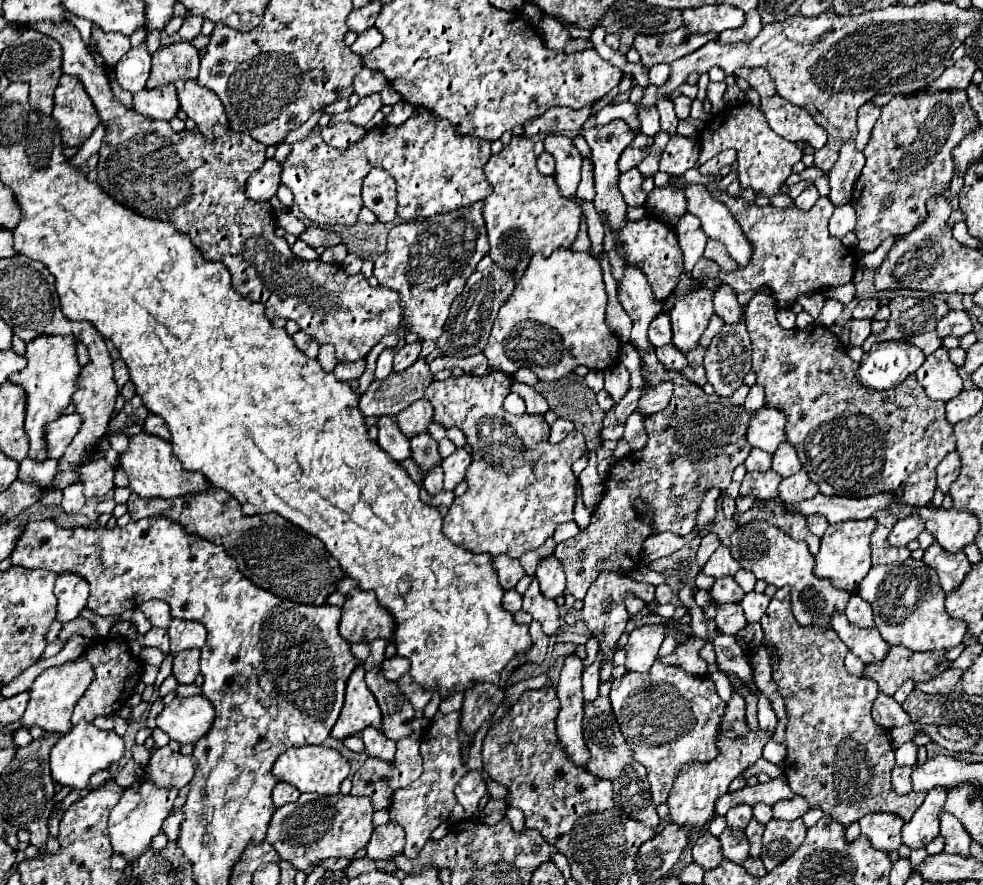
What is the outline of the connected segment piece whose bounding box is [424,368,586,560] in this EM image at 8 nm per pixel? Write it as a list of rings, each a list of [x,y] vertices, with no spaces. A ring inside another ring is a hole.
[[[488,368],[484,376],[462,374],[446,382],[434,380],[424,396],[434,406],[434,418],[444,428],[460,428],[474,448],[466,474],[470,486],[444,518],[444,534],[474,553],[489,553],[492,560],[503,551],[518,559],[522,552],[542,546],[558,524],[574,520],[578,480],[572,464],[586,452],[586,438],[576,430],[554,446],[548,442],[550,426],[544,416],[508,414],[502,402],[510,386],[510,374]]]

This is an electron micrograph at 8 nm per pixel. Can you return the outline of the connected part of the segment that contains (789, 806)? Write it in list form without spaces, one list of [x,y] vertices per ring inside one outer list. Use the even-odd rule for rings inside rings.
[[[794,796],[790,800],[782,800],[772,806],[772,814],[776,820],[796,820],[804,816],[808,810],[810,810],[810,802],[806,802],[802,796]]]

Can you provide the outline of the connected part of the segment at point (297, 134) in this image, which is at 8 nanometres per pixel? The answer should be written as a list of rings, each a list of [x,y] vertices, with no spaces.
[[[314,114],[314,116],[312,116],[308,122],[306,122],[306,124],[302,124],[298,130],[290,132],[290,134],[288,134],[288,138],[284,138],[284,142],[286,142],[286,144],[294,144],[296,140],[302,140],[302,138],[306,136],[306,132],[310,132],[310,130],[314,128],[314,124],[318,124],[320,116],[322,116],[322,114]]]

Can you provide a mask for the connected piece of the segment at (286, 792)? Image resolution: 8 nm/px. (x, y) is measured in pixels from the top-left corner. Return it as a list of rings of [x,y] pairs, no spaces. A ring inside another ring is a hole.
[[[278,782],[278,786],[272,792],[272,800],[274,800],[276,808],[280,808],[280,806],[284,806],[288,802],[296,802],[298,796],[300,796],[300,792],[294,790],[294,786],[290,786],[286,782]]]

